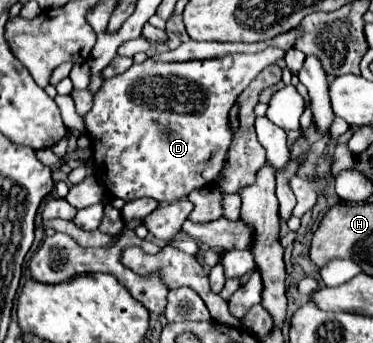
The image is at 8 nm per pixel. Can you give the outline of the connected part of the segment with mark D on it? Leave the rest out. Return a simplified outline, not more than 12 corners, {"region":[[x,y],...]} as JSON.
{"region":[[284,50],[148,58],[84,116],[106,192],[176,202],[224,170],[238,94]]}

